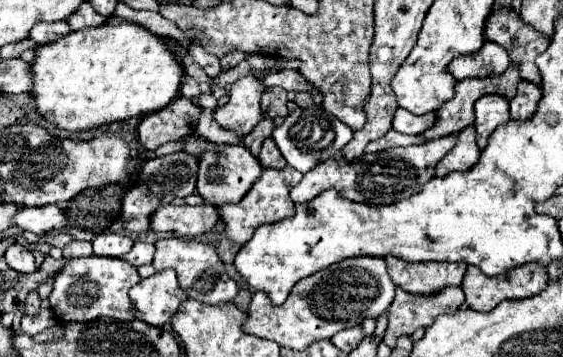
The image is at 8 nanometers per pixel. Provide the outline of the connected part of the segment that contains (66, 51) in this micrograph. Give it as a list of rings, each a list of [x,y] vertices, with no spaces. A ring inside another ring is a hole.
[[[109,17],[99,27],[85,27],[81,31],[71,31],[61,39],[41,45],[37,49],[37,59],[31,65],[33,69],[33,107],[47,117],[49,121],[57,123],[63,129],[79,131],[99,127],[111,121],[123,121],[133,115],[145,115],[167,107],[181,87],[183,67],[175,59],[173,51],[169,49],[167,41],[151,33],[149,29],[141,27],[135,21],[127,21],[123,17]]]

